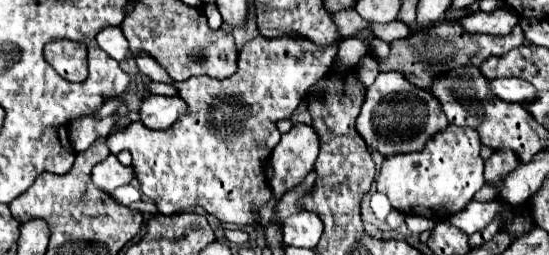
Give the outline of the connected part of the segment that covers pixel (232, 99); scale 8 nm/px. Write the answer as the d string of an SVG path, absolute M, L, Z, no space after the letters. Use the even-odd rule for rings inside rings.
M257 36L249 40L239 52L239 70L231 78L215 80L209 76L194 76L185 82L175 82L179 98L187 102L187 112L171 128L151 132L142 122L132 122L123 130L107 136L109 150L129 150L133 154L133 170L141 184L141 190L149 200L155 202L159 214L174 214L191 206L201 206L207 214L215 216L221 222L253 226L257 230L261 226L259 210L271 198L265 168L275 144L281 138L277 122L291 118L295 108L301 104L307 88L329 72L335 54L337 46L325 46L325 50L317 50L317 46L313 46L313 42L305 42L305 38L267 40L263 36ZM247 84L253 86L253 92L247 92L243 88Z

